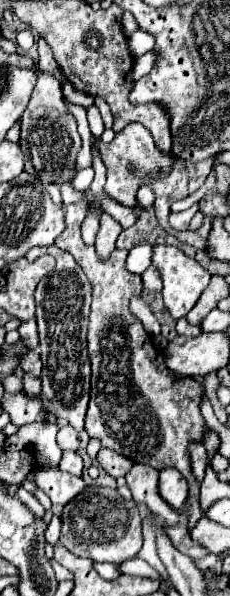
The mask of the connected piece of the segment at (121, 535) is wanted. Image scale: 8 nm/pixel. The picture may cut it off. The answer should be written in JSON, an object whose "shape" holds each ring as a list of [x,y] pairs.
{"shape":[[[89,484],[73,502],[61,510],[61,538],[59,542],[75,556],[91,558],[93,562],[121,564],[137,556],[143,544],[141,516],[133,500],[123,500],[117,490],[99,484]]]}

